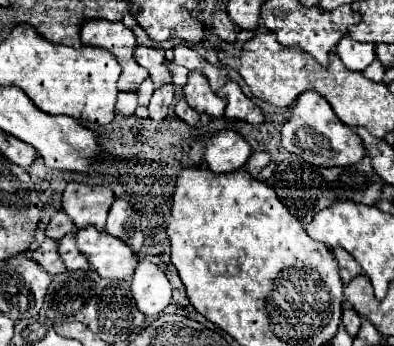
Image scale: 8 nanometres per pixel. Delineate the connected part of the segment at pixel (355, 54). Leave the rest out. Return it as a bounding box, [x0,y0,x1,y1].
[337,38,375,72]

